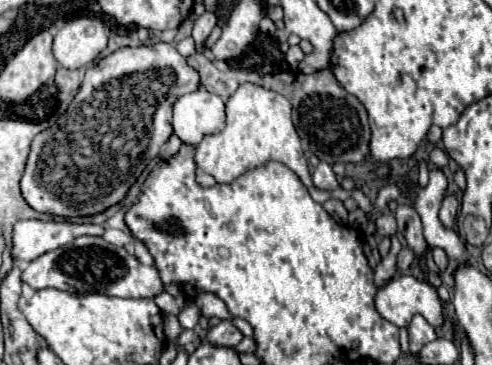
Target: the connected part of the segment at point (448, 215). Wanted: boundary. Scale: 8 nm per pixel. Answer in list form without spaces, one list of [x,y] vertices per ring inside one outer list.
[[[448,194],[442,202],[442,208],[440,208],[440,220],[446,228],[452,228],[454,226],[454,220],[456,220],[456,212],[460,208],[460,202],[456,198],[456,194]]]

